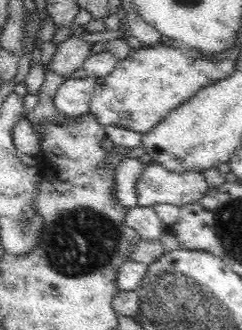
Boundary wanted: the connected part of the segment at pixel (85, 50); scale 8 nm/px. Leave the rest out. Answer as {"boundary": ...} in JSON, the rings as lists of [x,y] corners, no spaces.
{"boundary":[[[73,34],[57,46],[56,54],[45,70],[59,74],[64,79],[68,79],[79,68],[83,67],[87,57],[92,54],[92,46],[88,45],[80,35]]]}

